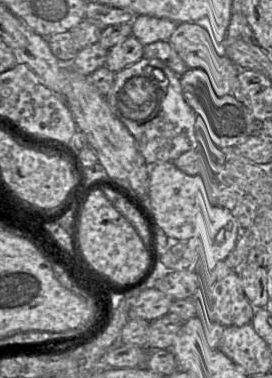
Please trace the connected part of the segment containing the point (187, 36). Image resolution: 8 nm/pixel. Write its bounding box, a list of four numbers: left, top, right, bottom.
[144,23,239,96]

